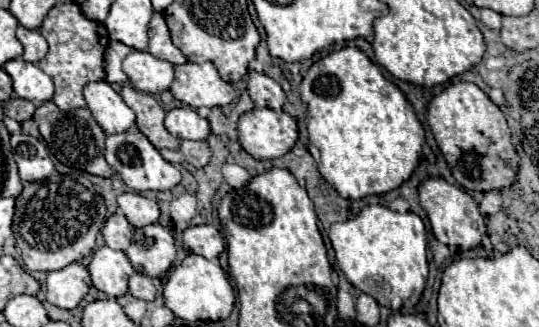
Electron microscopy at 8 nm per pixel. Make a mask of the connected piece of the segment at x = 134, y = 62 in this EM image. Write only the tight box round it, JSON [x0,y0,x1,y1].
[122,50,174,94]

